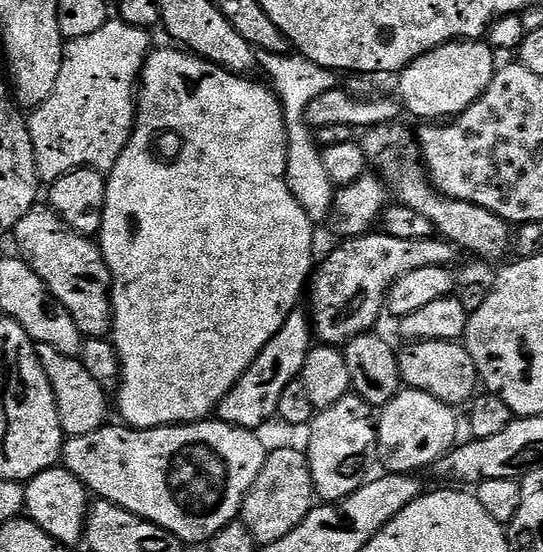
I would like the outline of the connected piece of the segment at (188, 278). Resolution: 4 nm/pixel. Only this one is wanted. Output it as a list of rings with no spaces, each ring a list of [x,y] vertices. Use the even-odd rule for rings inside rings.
[[[156,47],[148,52],[147,61],[143,64],[141,83],[137,88],[135,129],[131,131],[131,137],[125,146],[125,150],[121,150],[121,158],[117,158],[117,162],[112,166],[107,176],[105,218],[103,219],[103,228],[97,237],[97,243],[103,252],[103,261],[107,263],[111,271],[111,331],[109,336],[115,345],[119,361],[123,367],[123,379],[120,380],[117,389],[119,412],[123,415],[122,423],[136,430],[141,428],[170,428],[173,424],[197,424],[200,420],[208,419],[218,409],[219,404],[225,398],[225,394],[229,394],[232,386],[239,381],[241,374],[245,374],[245,370],[249,370],[249,366],[255,361],[257,354],[261,354],[261,350],[265,350],[265,346],[269,346],[269,342],[275,337],[277,330],[281,330],[281,326],[285,326],[285,322],[291,316],[291,313],[300,307],[299,295],[302,292],[304,295],[313,275],[313,265],[317,260],[317,255],[315,256],[316,225],[311,223],[311,220],[305,214],[305,210],[301,210],[297,198],[293,198],[293,194],[287,185],[287,127],[283,117],[283,103],[279,101],[278,95],[266,83],[263,83],[263,85],[251,80],[255,78],[250,75],[225,70],[221,66],[195,55],[193,52],[184,50],[182,47],[170,47]]]

